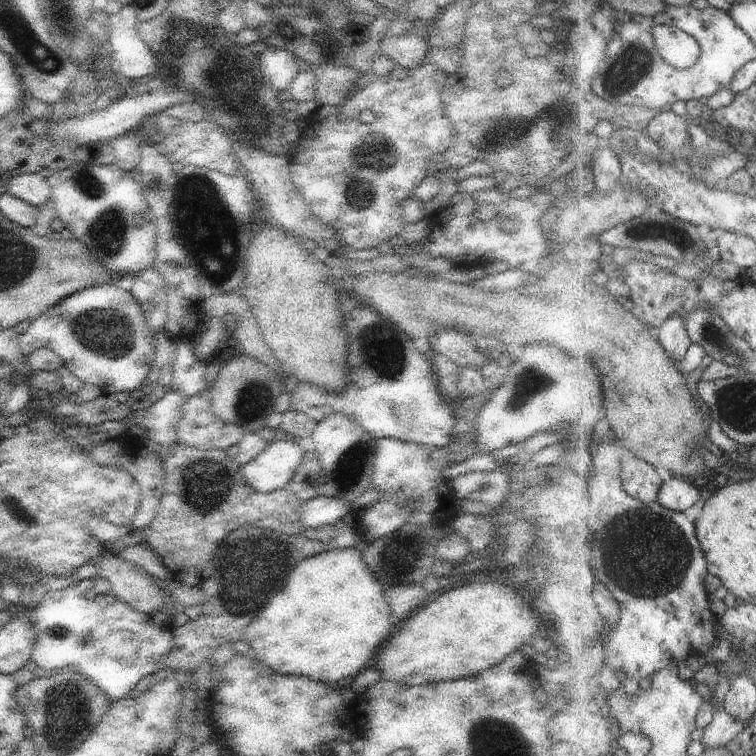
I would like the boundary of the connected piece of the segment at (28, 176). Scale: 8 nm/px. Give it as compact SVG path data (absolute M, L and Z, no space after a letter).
M24 173L10 180L7 192L40 209L50 200L51 186L48 179L38 173Z

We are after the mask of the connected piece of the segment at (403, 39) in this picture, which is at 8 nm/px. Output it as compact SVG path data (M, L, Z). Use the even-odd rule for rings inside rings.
M414 31L400 35L386 34L381 42L381 52L390 56L396 65L410 71L427 61L426 55L430 50L427 39L418 36Z

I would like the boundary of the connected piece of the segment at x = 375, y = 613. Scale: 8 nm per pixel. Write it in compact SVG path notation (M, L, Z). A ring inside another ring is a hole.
M361 546L332 548L330 551L324 551L316 556L305 558L294 567L294 570L290 571L290 578L286 580L286 586L284 586L282 590L278 590L278 592L268 600L266 606L256 615L256 618L254 618L250 626L246 629L245 640L250 643L253 656L258 657L262 662L266 662L272 670L276 670L276 672L280 672L280 674L308 676L308 678L312 678L312 680L336 684L336 682L340 682L340 680L354 678L356 674L360 674L364 668L372 663L370 658L378 654L380 642L384 642L384 640L388 638L392 625L392 610L385 595L385 589L381 583L378 582L375 573L370 570L370 567L364 562L363 548Z

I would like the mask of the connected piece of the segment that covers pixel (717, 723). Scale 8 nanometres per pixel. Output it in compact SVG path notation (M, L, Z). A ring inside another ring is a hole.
M720 709L714 713L714 720L705 728L704 738L701 743L705 751L710 748L720 748L726 746L734 740L742 730L748 728L748 722L734 718L730 712Z

